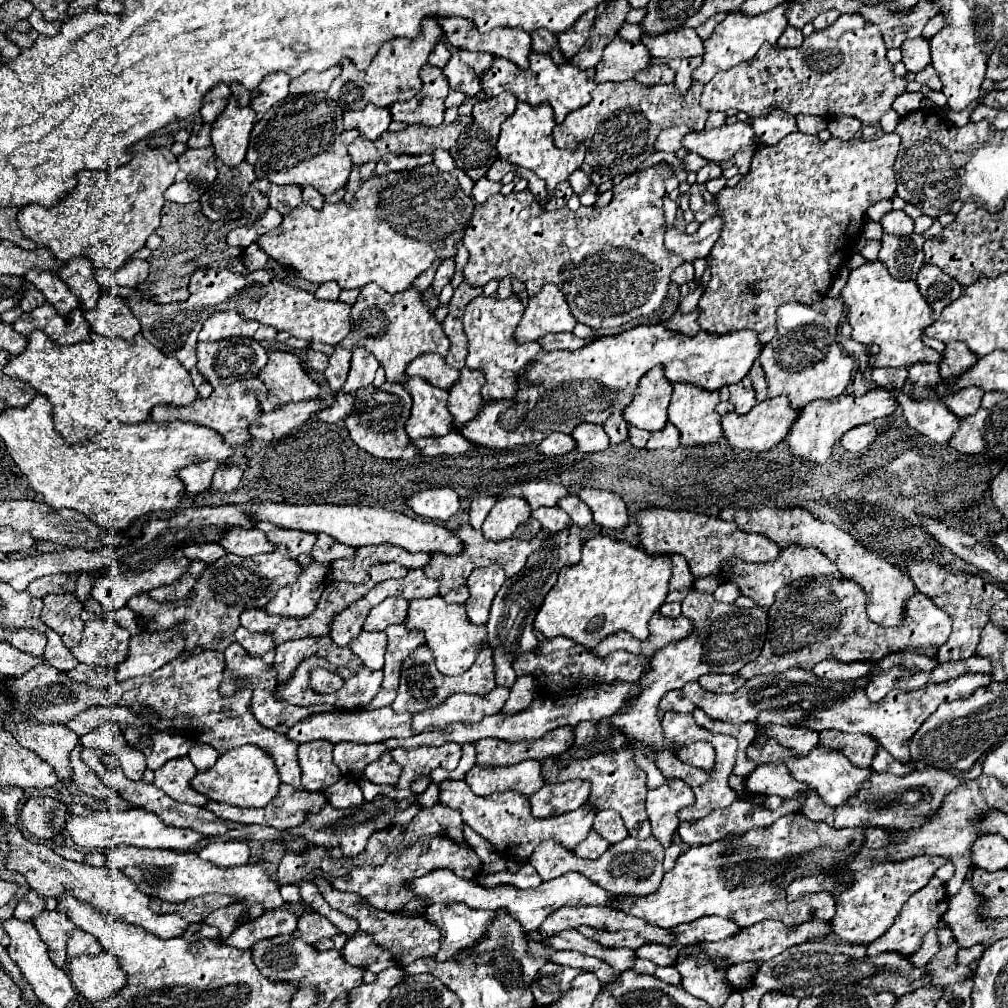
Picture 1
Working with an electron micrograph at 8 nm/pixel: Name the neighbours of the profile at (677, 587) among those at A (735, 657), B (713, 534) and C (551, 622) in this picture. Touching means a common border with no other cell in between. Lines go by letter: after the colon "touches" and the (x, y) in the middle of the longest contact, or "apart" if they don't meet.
A: touches (687, 592)
B: touches (686, 561)
C: touches (669, 579)

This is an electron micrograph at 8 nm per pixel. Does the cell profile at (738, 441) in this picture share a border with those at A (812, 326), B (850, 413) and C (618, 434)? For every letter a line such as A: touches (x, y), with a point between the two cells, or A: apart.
A: touches (788, 400)
B: touches (792, 426)
C: apart

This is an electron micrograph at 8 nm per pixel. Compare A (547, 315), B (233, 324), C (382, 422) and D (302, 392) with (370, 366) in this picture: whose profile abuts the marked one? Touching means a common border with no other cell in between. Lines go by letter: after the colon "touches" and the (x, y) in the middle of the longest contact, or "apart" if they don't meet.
A: apart
B: apart
C: touches (362, 387)
D: apart

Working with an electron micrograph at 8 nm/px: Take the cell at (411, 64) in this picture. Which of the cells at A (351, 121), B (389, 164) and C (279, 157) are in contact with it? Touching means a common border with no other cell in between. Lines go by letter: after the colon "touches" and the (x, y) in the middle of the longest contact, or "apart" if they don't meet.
A: touches (367, 105)
B: apart
C: touches (335, 101)

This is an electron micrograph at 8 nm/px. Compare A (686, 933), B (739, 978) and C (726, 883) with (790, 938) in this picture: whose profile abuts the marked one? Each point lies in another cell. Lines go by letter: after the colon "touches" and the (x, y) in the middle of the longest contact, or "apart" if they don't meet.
A: touches (722, 939)
B: touches (745, 961)
C: touches (769, 919)

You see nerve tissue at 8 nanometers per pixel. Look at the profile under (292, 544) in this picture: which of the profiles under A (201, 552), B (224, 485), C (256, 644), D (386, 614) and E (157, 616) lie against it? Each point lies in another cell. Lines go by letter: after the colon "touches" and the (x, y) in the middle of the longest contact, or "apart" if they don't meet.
A: apart
B: apart
C: apart
D: apart
E: touches (287, 550)

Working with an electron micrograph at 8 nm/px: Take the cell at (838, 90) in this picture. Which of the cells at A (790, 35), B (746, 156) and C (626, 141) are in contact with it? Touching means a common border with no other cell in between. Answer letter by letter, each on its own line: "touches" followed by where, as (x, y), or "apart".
A: touches (789, 47)
B: apart
C: touches (700, 99)

